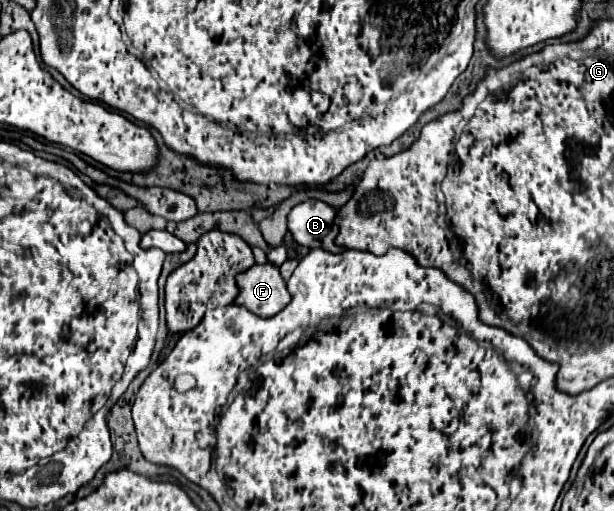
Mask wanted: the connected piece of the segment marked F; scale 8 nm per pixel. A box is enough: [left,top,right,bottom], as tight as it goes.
[234,264,290,318]

